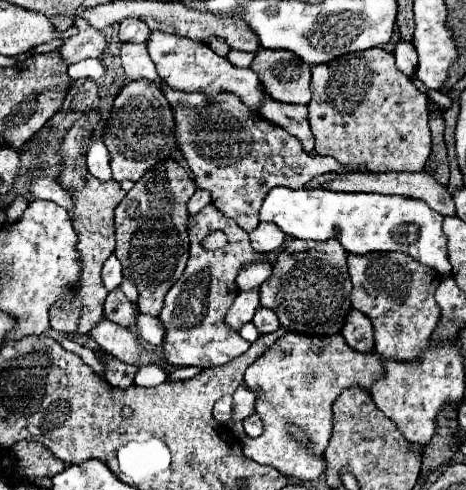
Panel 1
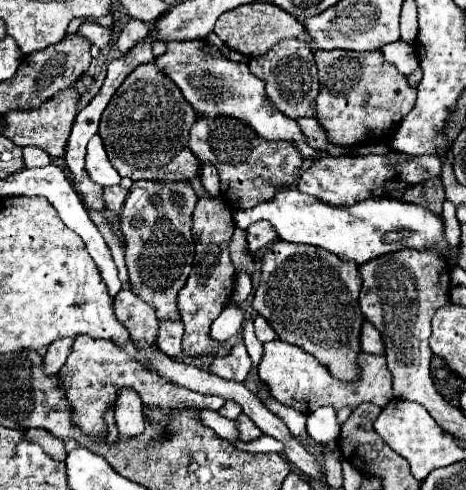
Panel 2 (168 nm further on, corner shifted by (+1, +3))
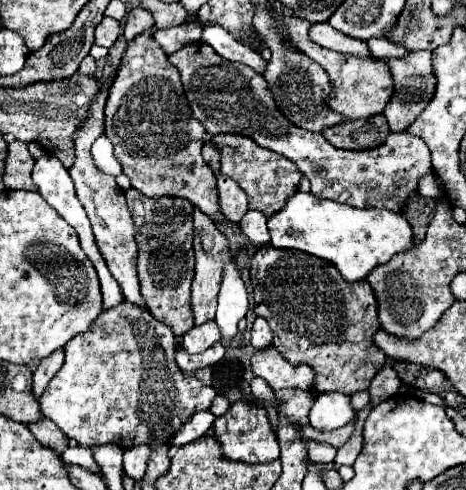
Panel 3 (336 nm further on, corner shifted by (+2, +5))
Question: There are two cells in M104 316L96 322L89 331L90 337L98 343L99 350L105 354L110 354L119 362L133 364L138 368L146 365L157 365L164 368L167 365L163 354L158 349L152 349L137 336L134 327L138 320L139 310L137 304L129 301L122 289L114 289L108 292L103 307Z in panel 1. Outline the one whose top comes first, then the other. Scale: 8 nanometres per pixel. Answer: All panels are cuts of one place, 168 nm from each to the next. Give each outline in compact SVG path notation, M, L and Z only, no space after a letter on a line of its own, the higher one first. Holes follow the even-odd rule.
M114 289L114 291L108 292L106 301L103 307L104 316L111 319L121 327L134 329L137 320L139 310L137 304L133 301L129 301L124 295L122 289Z
M102 316L89 333L101 352L110 354L119 362L133 364L138 368L146 365L164 368L167 365L160 350L152 349L142 342L134 329L121 327L106 316Z

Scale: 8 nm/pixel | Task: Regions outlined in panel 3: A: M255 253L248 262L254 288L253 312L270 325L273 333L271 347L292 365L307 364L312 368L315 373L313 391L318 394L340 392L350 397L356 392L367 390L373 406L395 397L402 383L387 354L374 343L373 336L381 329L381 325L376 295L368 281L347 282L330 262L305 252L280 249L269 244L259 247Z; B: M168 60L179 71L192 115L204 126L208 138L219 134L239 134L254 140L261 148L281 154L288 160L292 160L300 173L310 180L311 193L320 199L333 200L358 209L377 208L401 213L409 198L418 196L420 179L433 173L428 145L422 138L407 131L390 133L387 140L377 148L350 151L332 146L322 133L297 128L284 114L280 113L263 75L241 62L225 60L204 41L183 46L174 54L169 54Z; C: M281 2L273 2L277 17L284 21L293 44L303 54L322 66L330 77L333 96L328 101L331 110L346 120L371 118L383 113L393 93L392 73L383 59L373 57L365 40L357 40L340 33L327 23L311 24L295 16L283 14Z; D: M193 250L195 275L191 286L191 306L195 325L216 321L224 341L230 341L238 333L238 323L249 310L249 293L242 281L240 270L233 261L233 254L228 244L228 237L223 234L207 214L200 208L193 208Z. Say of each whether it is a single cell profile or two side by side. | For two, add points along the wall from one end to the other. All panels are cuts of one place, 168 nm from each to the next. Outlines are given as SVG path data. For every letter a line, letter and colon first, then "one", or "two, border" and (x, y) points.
A: two, border (390, 363), (371, 380), (367, 390)
B: one
C: two, border (311, 24), (307, 35), (320, 45), (356, 56), (372, 57)
D: two, border (231, 260), (222, 267), (221, 281), (216, 299), (216, 311), (213, 318)

